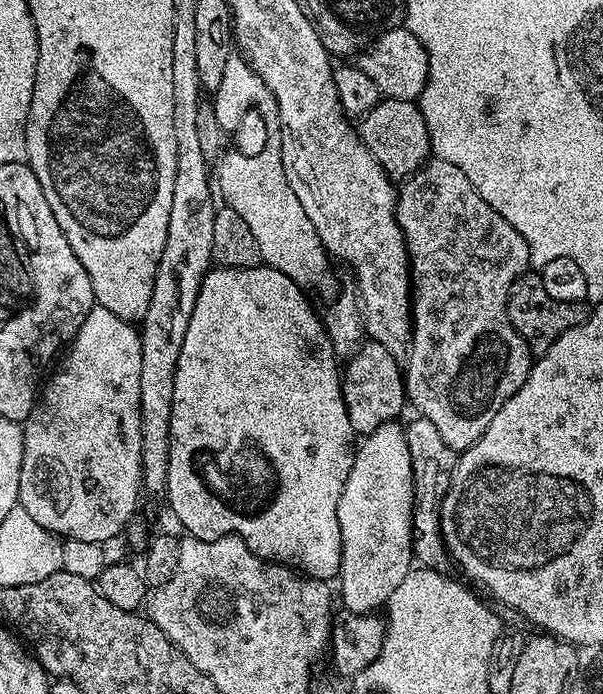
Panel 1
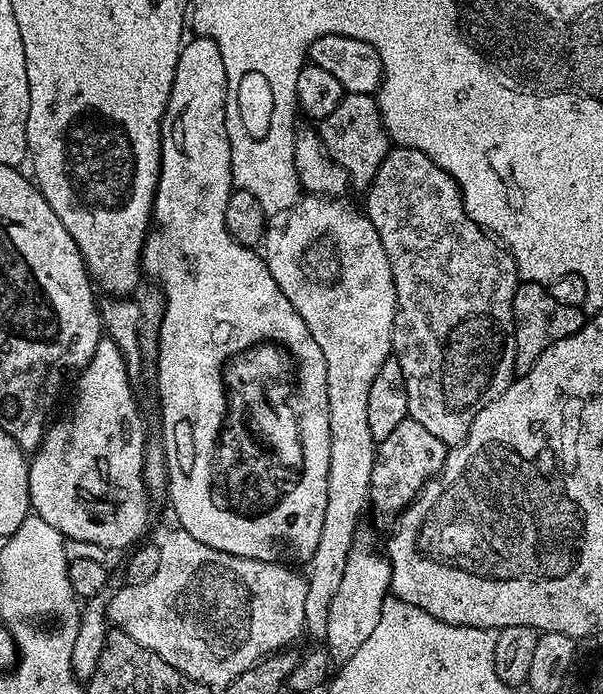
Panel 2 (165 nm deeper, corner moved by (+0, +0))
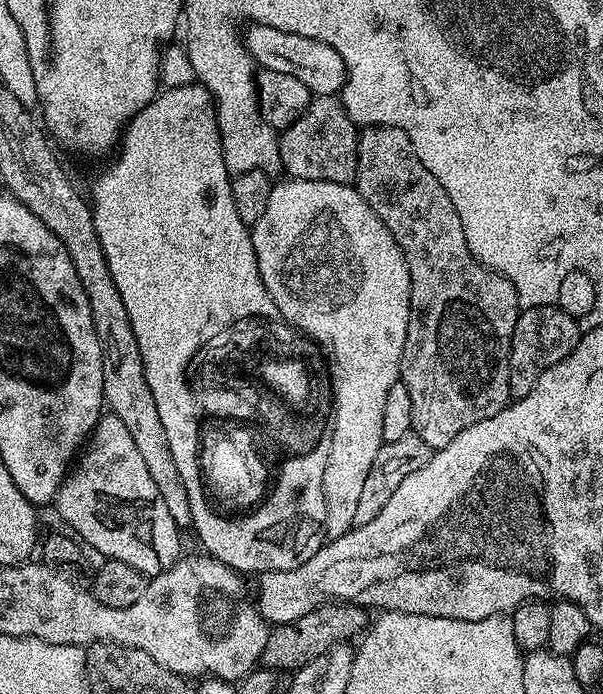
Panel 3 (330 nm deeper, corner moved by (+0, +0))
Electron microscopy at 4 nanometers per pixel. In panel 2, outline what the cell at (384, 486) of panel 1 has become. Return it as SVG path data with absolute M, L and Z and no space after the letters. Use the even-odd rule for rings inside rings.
M366 526L358 527L350 558L346 562L346 574L342 574L338 594L334 594L334 602L330 602L330 619L326 622L324 640L333 661L350 659L354 650L358 650L358 646L362 646L362 642L370 638L374 626L378 626L382 606L389 599L391 586L392 568L388 565L387 555L383 551L376 552L376 540L370 529Z

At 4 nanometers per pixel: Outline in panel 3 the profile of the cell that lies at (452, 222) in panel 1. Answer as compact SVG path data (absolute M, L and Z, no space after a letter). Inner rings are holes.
M370 124L361 127L359 134L354 186L370 210L382 218L386 230L394 234L394 242L398 242L410 270L410 318L400 359L400 380L406 390L410 390L410 406L414 406L412 432L435 450L446 446L446 442L454 442L454 438L474 426L474 422L494 418L494 414L508 407L508 359L512 353L514 326L522 311L520 299L516 287L507 278L491 272L474 258L470 246L466 246L466 234L454 210L454 202L450 202L450 194L446 194L446 190L438 186L438 178L418 162L418 154L414 154L406 130Z

